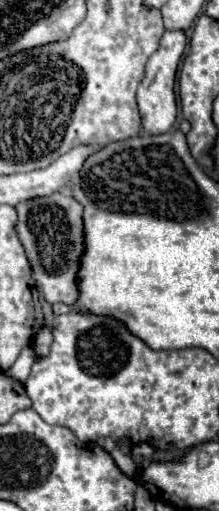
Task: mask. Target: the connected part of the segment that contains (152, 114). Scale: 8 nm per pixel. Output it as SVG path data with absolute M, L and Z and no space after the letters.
M167 30L161 38L159 48L151 54L149 62L147 62L147 70L145 70L145 78L137 88L137 104L139 104L139 114L141 114L141 124L145 128L145 132L157 136L157 134L165 134L173 128L175 124L175 116L177 116L177 104L175 104L175 94L173 94L173 84L175 84L175 72L177 72L177 64L179 58L185 50L185 32L181 30Z

